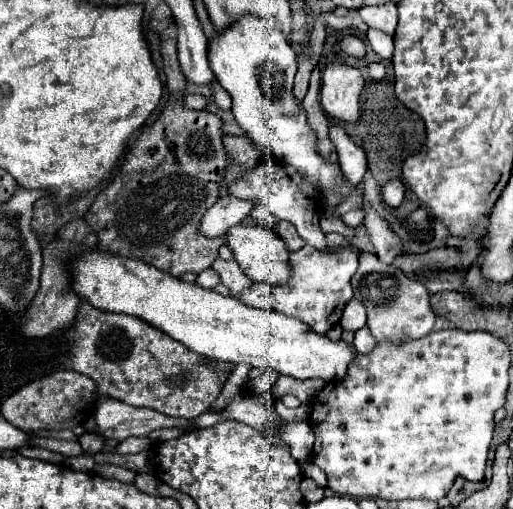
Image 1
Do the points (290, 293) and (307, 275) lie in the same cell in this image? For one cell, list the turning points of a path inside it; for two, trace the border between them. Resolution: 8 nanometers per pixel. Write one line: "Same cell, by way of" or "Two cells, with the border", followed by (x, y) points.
Same cell, by way of (300, 290)

